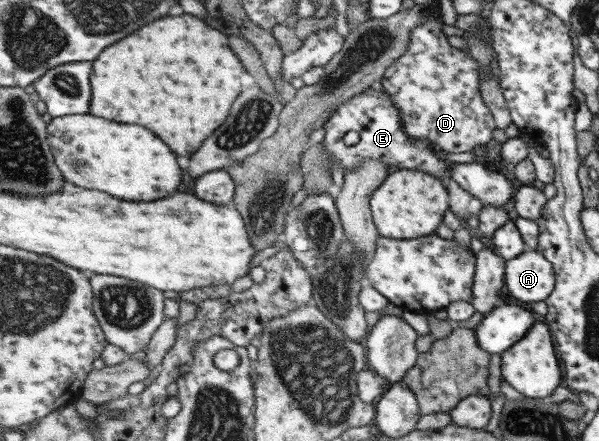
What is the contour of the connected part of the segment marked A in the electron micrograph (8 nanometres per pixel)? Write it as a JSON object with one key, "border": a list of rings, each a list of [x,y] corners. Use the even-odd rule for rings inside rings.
{"border":[[[527,250],[507,262],[505,282],[512,301],[529,305],[546,302],[555,292],[557,281],[552,262],[537,250]]]}

